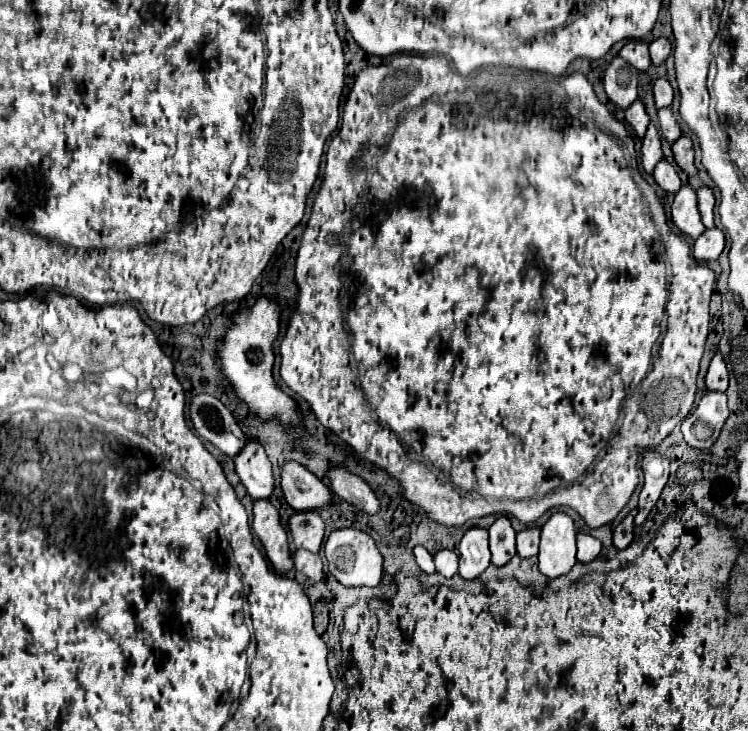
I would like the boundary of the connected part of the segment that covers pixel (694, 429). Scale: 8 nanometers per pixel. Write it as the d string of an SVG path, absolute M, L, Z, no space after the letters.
M707 391L697 403L695 411L681 423L685 441L697 449L709 449L717 441L727 417L727 395L719 391Z

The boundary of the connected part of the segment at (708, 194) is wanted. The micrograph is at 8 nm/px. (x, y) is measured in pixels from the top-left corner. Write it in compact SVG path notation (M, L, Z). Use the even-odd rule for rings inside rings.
M701 187L697 191L699 197L699 213L701 213L701 221L707 229L713 229L713 207L715 207L715 195L709 187Z

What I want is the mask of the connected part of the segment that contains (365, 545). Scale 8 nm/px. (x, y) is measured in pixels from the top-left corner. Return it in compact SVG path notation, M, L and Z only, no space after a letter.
M337 529L333 531L325 545L325 557L329 561L329 573L345 587L377 587L381 583L383 573L383 559L375 547L375 541L371 535L359 531L359 529Z

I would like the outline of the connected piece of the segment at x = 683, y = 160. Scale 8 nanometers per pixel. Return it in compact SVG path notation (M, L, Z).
M681 135L675 143L673 143L673 153L675 153L675 161L677 165L687 173L687 175L695 175L697 167L693 163L695 153L693 153L693 141L687 135Z

